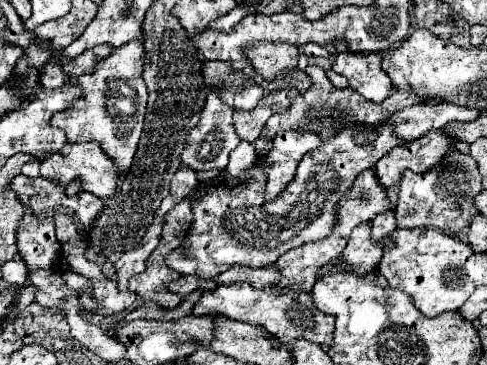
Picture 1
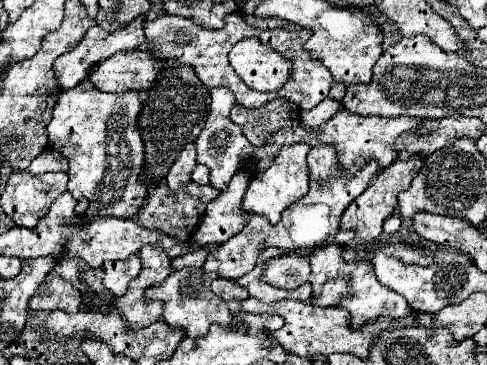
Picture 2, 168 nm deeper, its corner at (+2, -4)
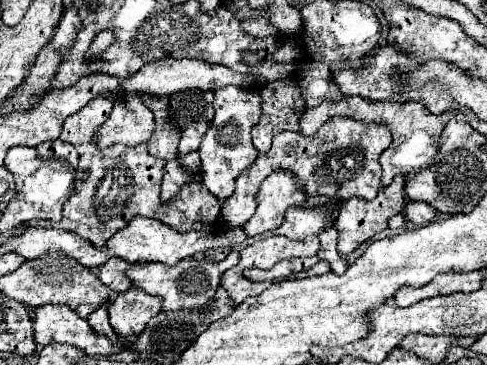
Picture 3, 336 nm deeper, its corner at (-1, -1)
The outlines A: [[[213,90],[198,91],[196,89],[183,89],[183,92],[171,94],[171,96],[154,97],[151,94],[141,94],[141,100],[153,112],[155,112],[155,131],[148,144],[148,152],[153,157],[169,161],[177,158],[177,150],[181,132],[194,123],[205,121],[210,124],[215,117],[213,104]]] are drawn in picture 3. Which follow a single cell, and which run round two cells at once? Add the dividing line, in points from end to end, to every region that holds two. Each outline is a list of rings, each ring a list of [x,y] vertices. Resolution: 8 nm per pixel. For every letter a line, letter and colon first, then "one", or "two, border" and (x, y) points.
A: two, border (168, 96), (166, 117), (180, 132)

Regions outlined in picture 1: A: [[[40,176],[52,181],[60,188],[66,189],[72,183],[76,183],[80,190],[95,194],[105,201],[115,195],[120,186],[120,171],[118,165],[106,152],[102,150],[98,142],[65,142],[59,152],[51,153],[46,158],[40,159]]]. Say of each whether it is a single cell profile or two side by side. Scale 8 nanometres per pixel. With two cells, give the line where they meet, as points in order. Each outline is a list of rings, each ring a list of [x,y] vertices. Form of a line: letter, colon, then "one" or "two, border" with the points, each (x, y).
A: one

